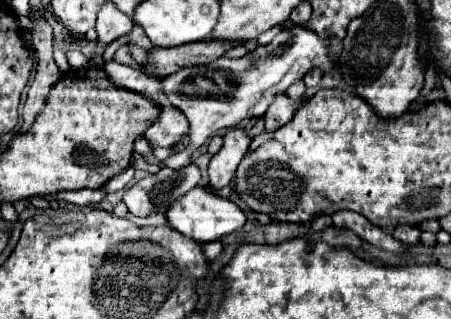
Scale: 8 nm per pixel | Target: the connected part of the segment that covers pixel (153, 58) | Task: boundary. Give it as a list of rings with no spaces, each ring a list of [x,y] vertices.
[[[205,39],[205,41],[195,41],[189,45],[171,47],[171,49],[153,49],[149,51],[145,73],[155,73],[157,77],[165,77],[183,67],[209,65],[217,61],[231,47],[239,47],[239,43]]]

